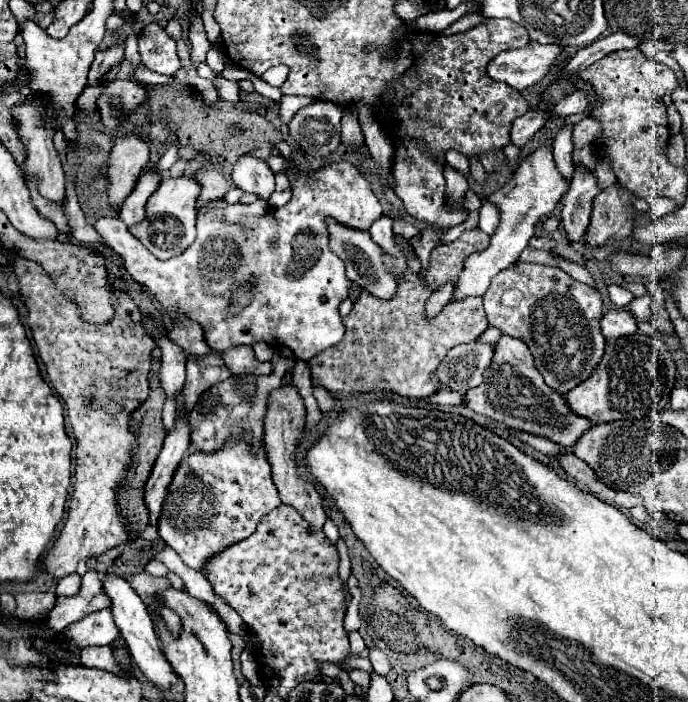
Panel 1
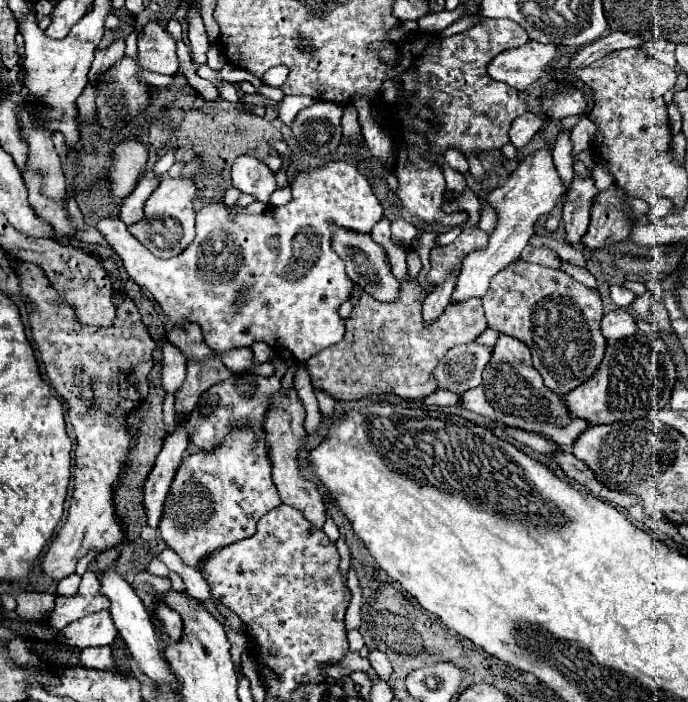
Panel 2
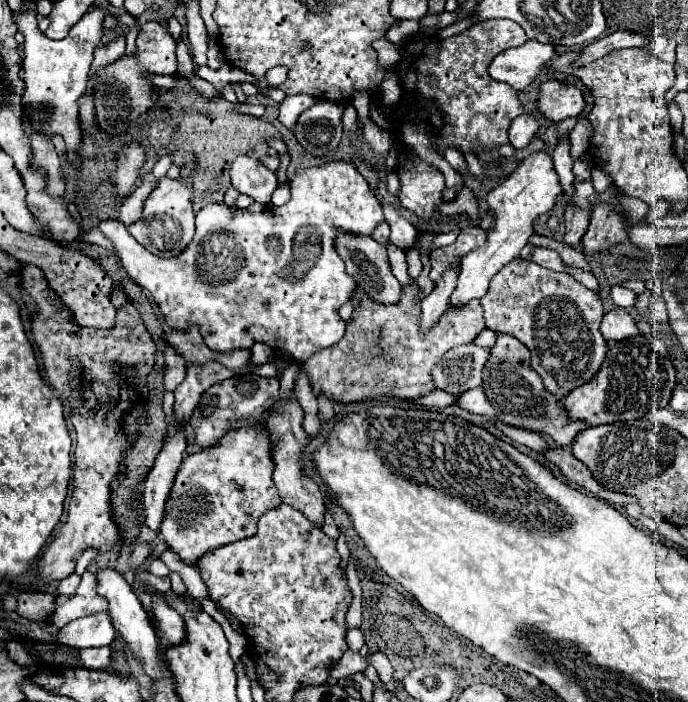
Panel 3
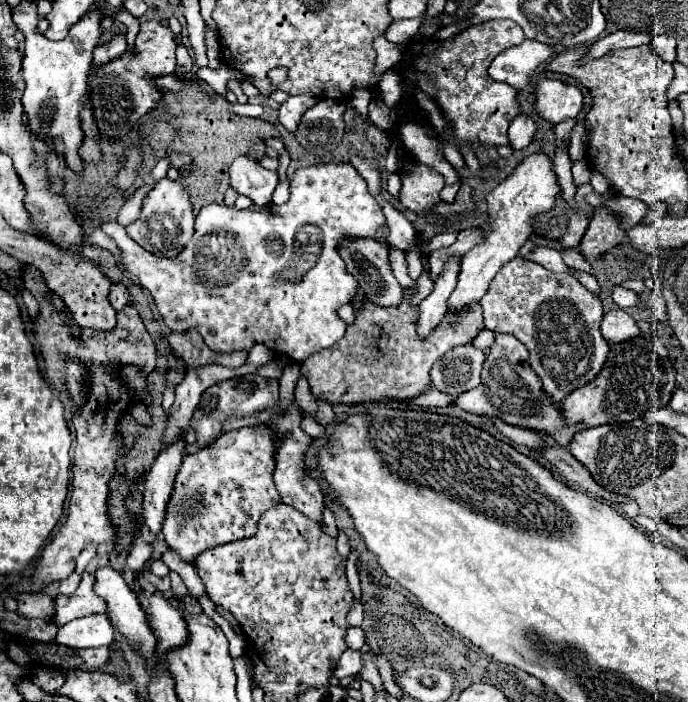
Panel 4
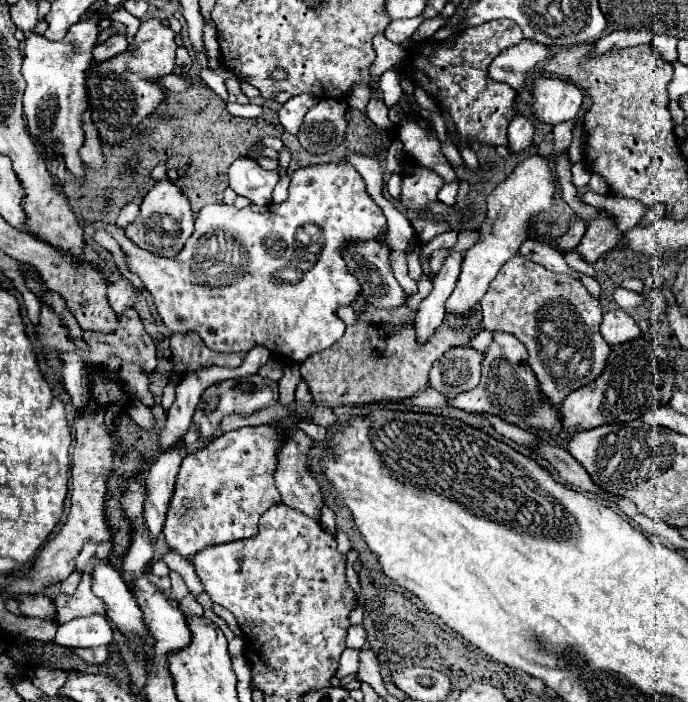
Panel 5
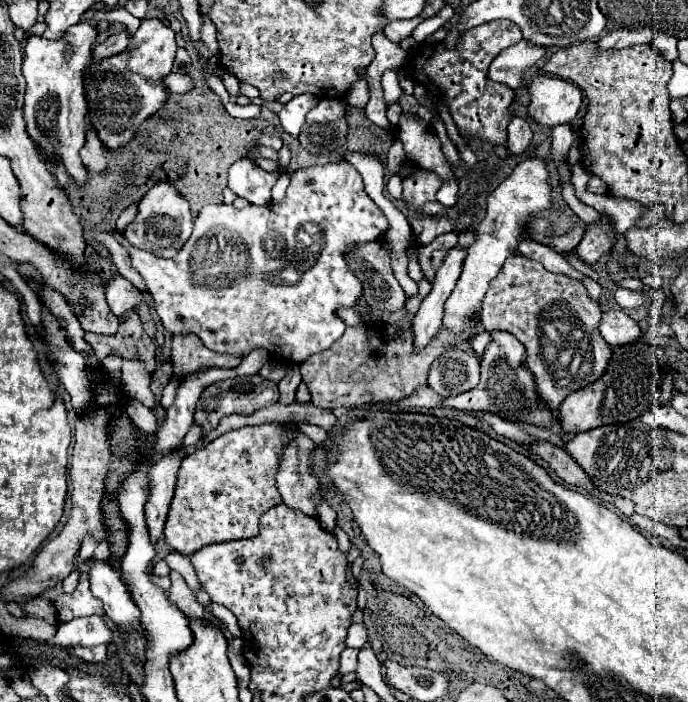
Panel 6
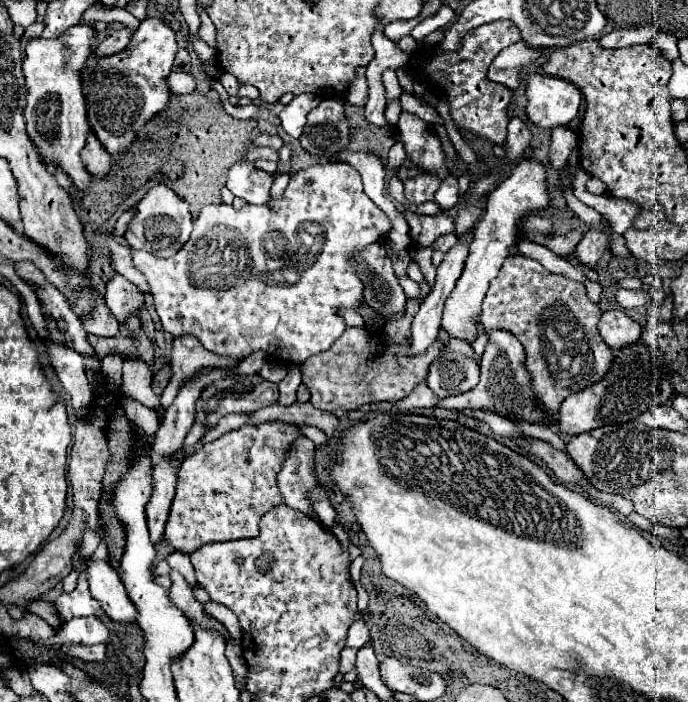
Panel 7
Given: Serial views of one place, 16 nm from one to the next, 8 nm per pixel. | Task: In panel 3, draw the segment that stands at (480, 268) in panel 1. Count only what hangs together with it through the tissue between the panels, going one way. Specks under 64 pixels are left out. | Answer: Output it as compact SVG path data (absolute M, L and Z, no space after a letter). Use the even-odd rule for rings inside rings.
M540 150L540 152L530 154L526 160L522 160L518 164L518 168L500 186L496 186L488 194L486 200L488 200L488 208L494 216L494 226L492 226L492 230L486 232L486 236L488 236L486 244L480 248L474 248L472 252L468 252L462 258L458 286L452 292L448 306L460 308L460 306L468 304L470 300L480 300L486 294L488 284L498 274L498 270L504 268L516 256L520 256L520 250L524 248L528 238L534 234L534 228L532 228L534 220L540 214L546 214L554 208L554 202L560 192L562 192L562 186L558 182L558 174L554 172L552 158L550 158L550 154Z

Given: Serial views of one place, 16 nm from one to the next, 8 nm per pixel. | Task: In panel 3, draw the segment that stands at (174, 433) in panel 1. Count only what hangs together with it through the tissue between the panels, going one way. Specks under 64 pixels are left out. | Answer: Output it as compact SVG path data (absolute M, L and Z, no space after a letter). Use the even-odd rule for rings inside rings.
M178 432L160 450L154 466L148 470L142 492L142 508L146 526L154 532L160 530L160 520L164 518L164 506L172 490L172 480L182 464L186 450L186 432Z

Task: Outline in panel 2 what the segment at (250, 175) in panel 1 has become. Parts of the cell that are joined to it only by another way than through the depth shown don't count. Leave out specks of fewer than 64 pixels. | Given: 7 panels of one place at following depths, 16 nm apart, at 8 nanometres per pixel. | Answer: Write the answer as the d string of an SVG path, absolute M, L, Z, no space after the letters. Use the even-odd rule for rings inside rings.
M238 156L232 164L232 186L244 194L254 196L256 202L268 204L270 194L276 190L274 172L258 158Z

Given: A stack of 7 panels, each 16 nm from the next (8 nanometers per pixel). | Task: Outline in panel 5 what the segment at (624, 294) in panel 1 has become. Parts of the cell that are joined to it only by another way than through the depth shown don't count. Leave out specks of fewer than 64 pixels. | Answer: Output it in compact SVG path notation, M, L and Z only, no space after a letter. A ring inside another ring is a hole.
M616 288L614 300L616 300L616 304L618 304L620 308L626 310L626 308L636 308L636 306L644 304L644 294L640 294L640 292L630 292L630 290L626 290L626 288Z

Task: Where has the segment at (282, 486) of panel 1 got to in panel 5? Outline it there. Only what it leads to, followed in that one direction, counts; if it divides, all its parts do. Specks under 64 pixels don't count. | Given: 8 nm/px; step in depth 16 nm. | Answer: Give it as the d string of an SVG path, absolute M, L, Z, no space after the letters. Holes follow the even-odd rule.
M284 420L284 422L278 422L284 430L290 430L292 436L290 440L286 440L286 444L282 446L282 452L280 452L280 462L278 462L278 470L276 470L276 488L282 496L282 502L290 508L296 508L300 512L304 512L306 516L314 518L314 520L320 520L320 504L322 504L322 494L320 494L320 486L316 482L316 478L310 474L310 468L308 468L308 452L310 448L314 446L314 442L298 428L298 420Z

